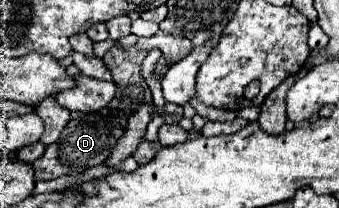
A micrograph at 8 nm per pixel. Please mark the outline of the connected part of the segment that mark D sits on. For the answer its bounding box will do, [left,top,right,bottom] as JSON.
[33,32,193,180]

